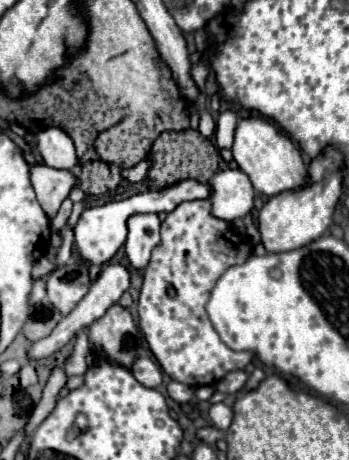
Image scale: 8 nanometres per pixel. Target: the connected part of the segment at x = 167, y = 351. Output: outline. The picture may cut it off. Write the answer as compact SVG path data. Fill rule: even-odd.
M210 200L182 202L172 212L168 212L166 220L162 222L162 244L154 248L150 264L144 272L144 284L142 284L142 292L140 292L140 300L138 300L138 316L140 316L140 328L144 332L144 338L152 350L154 358L158 360L158 364L170 378L174 378L182 384L188 384L192 388L214 386L226 374L230 374L234 370L244 370L252 362L252 358L254 358L252 352L236 352L220 340L218 332L214 330L214 326L206 314L206 304L210 300L210 292L212 292L216 280L230 266L244 264L250 256L252 256L250 240L240 236L230 226L230 222L212 216ZM170 288L176 290L174 296L168 294Z

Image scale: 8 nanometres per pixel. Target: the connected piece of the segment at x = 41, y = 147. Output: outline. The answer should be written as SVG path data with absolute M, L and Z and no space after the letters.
M46 128L38 134L38 152L46 166L50 168L74 168L76 148L68 132L62 128Z

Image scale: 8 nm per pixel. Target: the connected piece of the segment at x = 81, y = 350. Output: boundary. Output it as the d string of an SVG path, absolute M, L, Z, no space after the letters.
M78 334L74 352L66 360L66 366L64 366L64 370L66 370L68 376L86 374L86 370L88 370L88 366L86 366L86 352L88 352L88 338L86 338L86 334Z

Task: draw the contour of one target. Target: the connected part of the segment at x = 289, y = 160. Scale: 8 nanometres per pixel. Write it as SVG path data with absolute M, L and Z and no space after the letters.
M248 116L238 122L232 156L238 166L250 176L254 188L266 196L280 194L288 188L298 188L306 182L306 164L300 156L300 150L286 134L282 134L270 120L262 116Z

